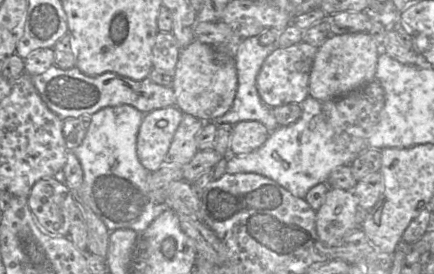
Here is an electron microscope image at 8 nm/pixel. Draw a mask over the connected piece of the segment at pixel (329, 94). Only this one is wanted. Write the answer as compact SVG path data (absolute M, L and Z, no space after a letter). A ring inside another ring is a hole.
M368 32L331 35L318 48L309 80L309 95L320 102L342 97L375 79L380 47Z

